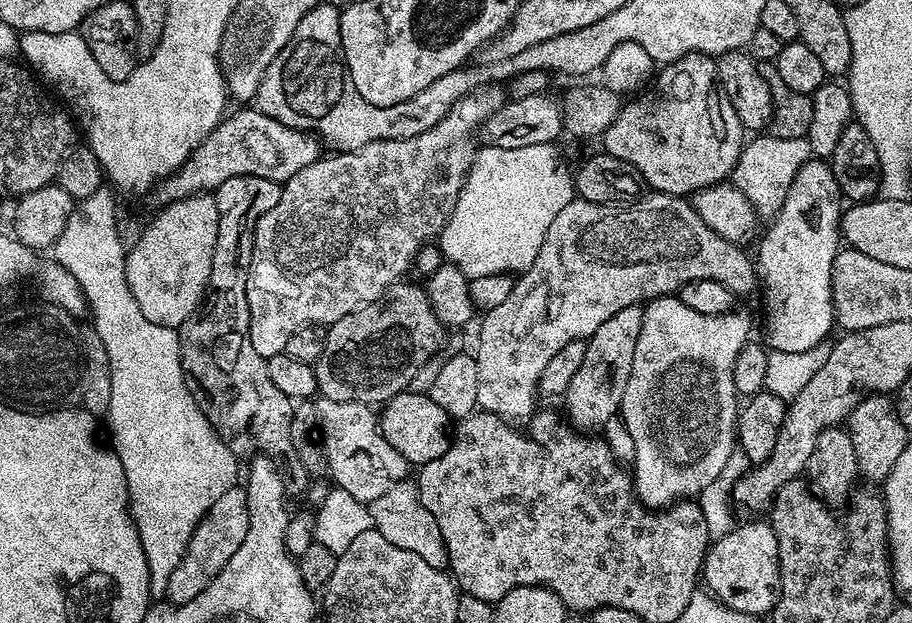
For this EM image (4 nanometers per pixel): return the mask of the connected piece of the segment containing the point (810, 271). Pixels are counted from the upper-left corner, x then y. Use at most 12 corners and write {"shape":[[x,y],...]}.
{"shape":[[809,158],[754,252],[773,352],[825,343],[832,263]]}

